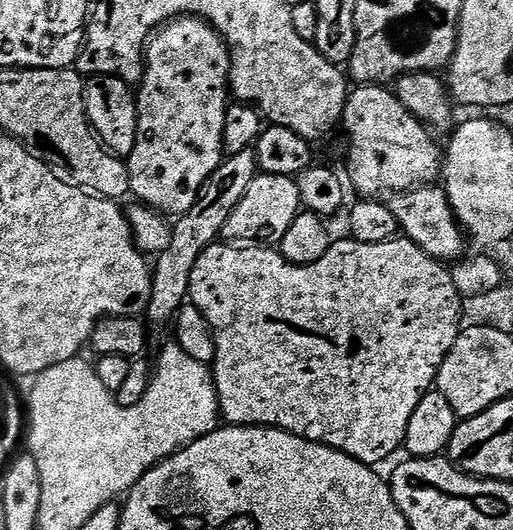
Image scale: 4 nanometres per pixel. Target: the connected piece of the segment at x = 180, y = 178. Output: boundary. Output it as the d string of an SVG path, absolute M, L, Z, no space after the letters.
M178 17L168 22L149 40L144 58L144 78L136 93L136 142L134 151L130 151L126 159L128 187L137 202L164 215L181 215L194 207L215 169L226 157L224 128L230 104L230 70L232 60L228 54L228 45L220 32L200 17Z

